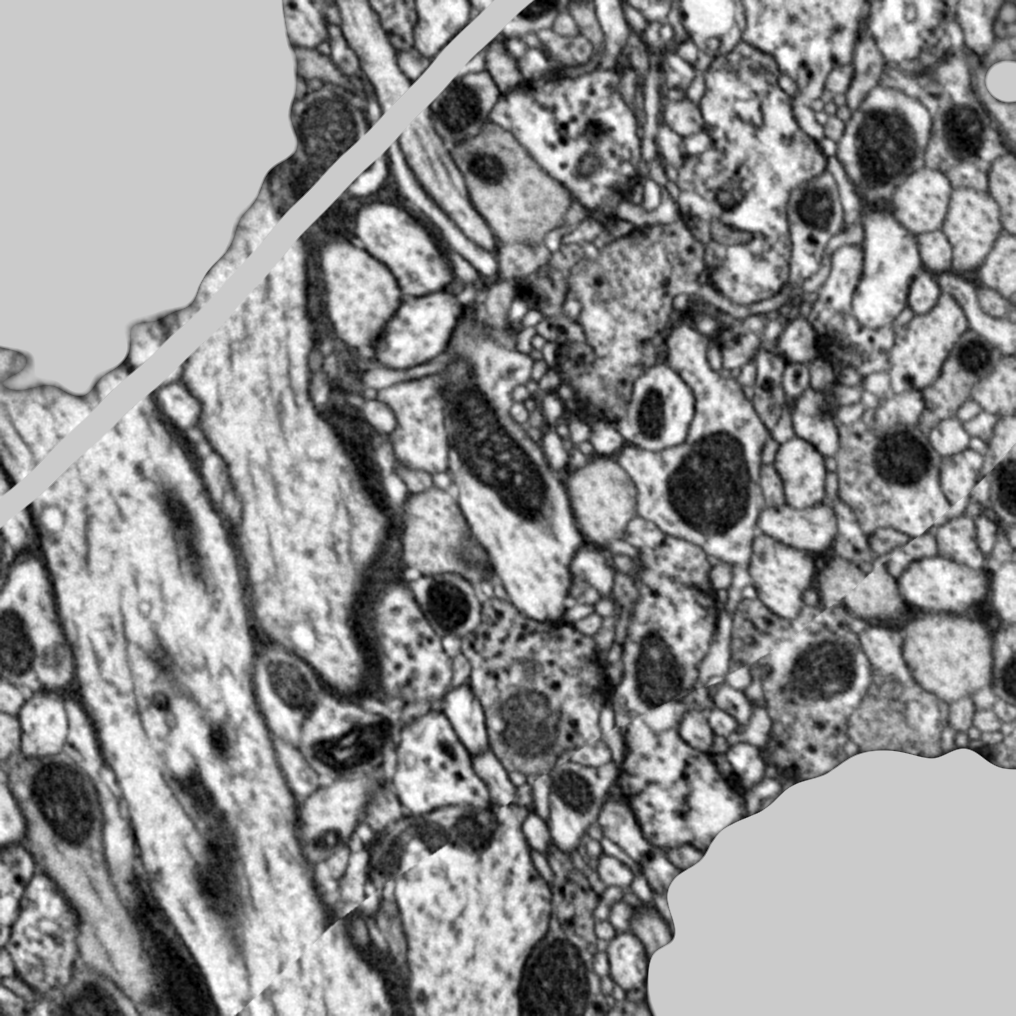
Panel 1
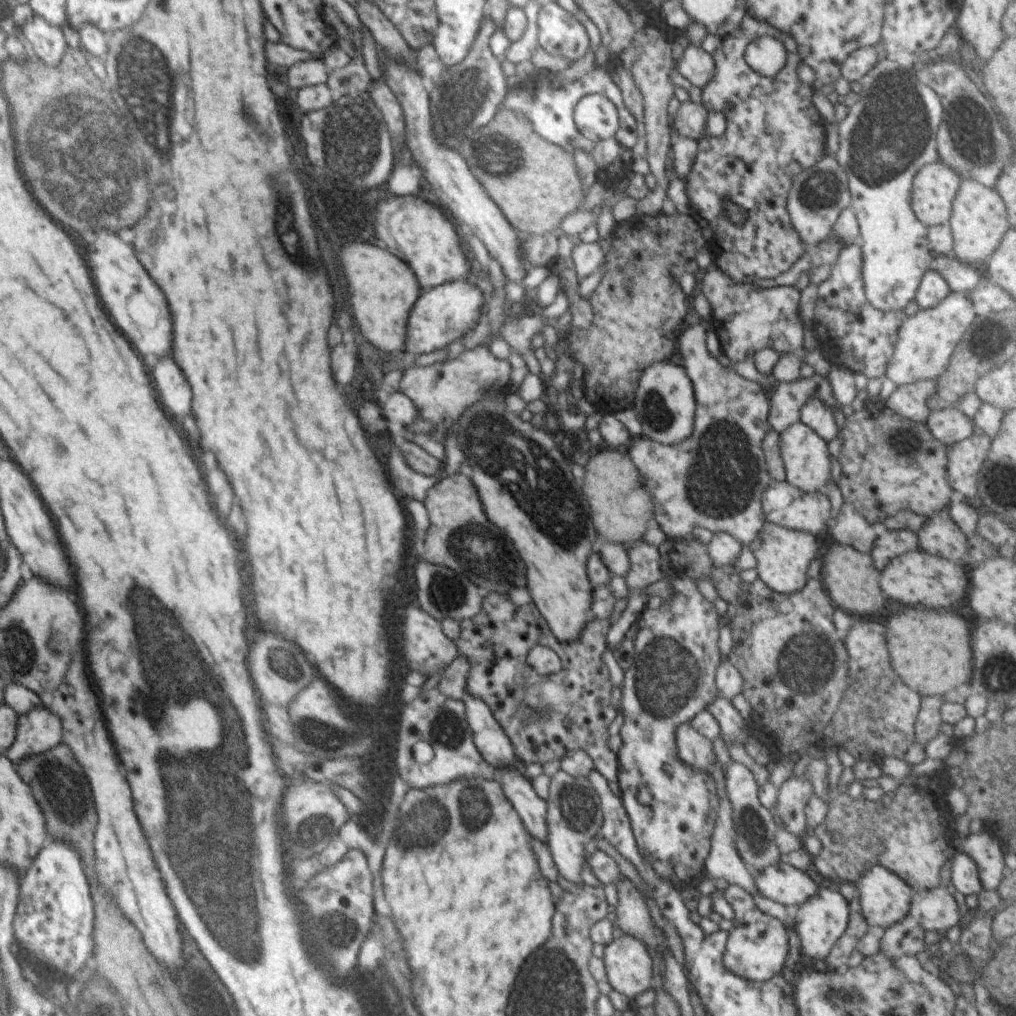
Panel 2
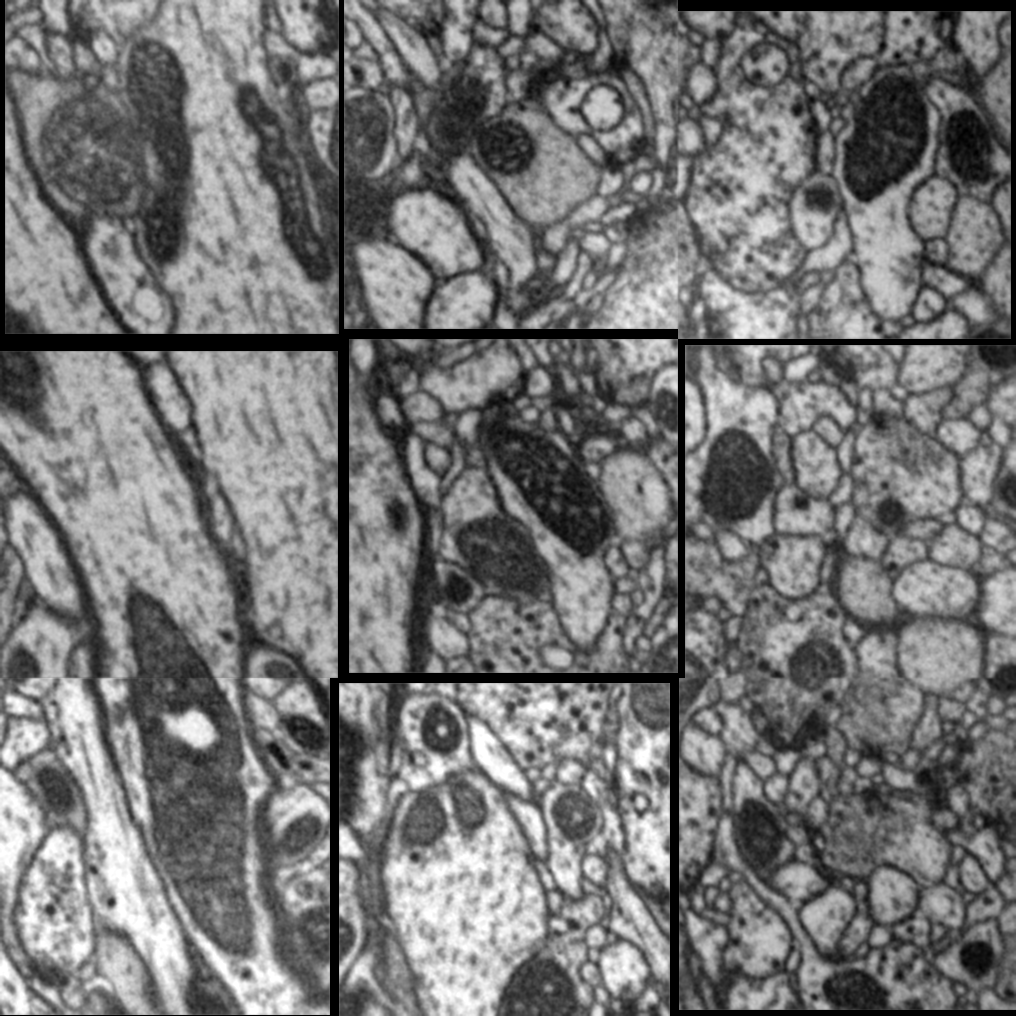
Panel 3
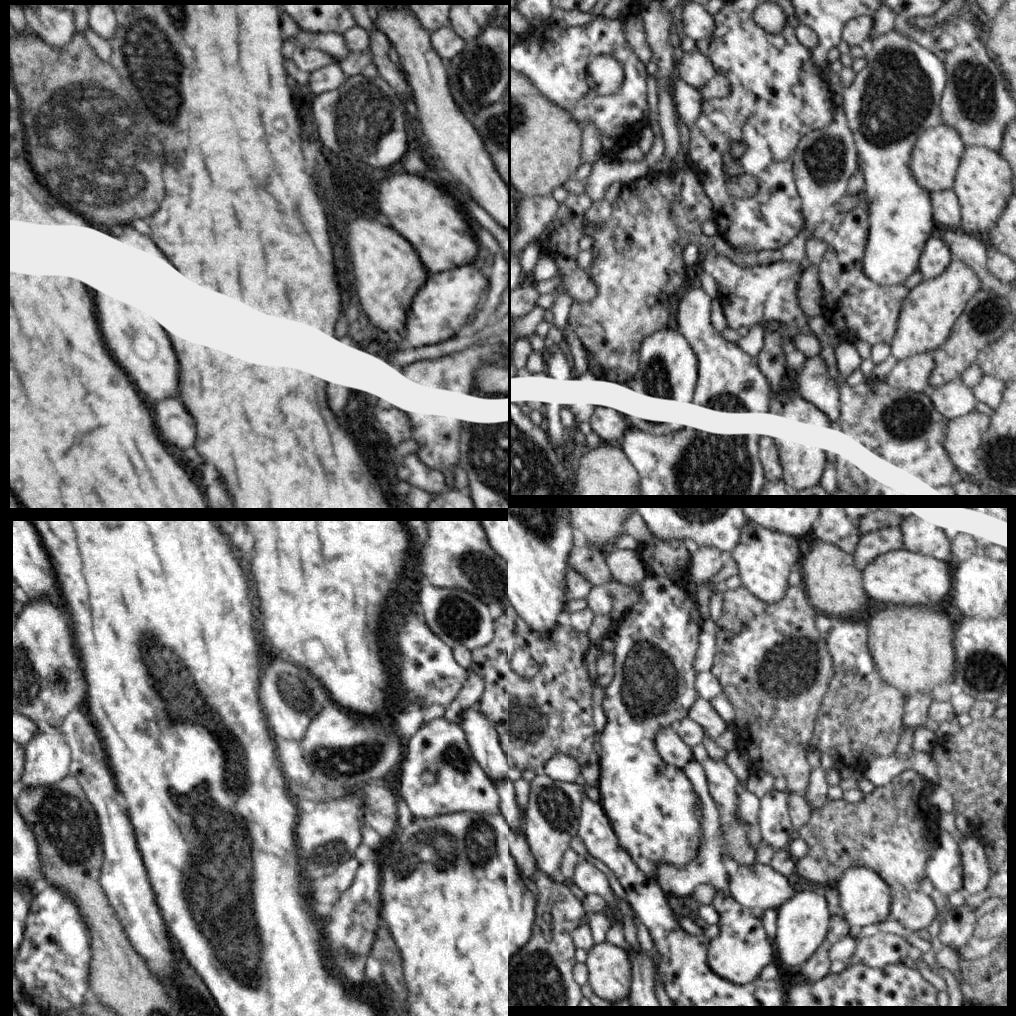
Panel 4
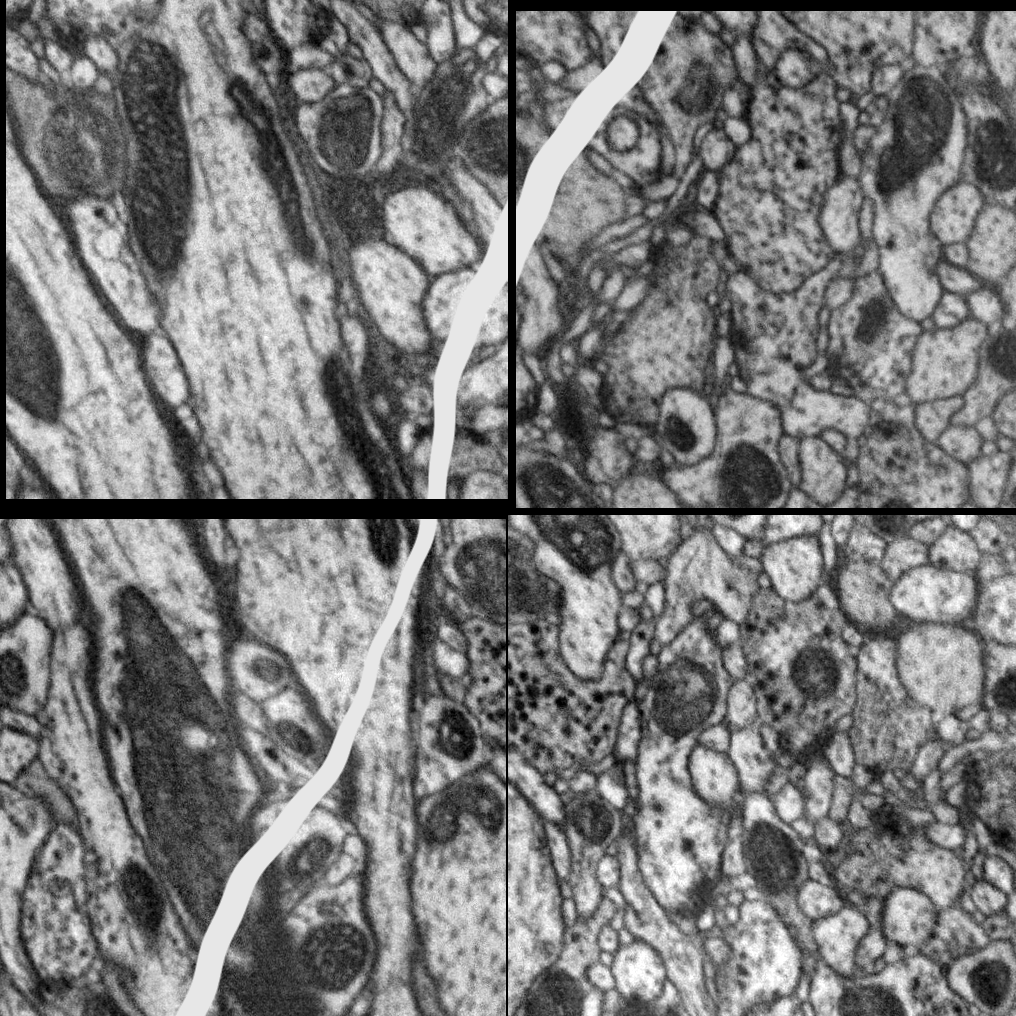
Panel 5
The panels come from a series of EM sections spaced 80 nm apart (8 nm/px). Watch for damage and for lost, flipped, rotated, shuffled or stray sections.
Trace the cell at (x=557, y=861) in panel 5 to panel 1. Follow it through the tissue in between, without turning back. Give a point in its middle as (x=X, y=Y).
(x=503, y=794)

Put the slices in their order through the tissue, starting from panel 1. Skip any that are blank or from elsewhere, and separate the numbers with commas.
1, 4, 2, 3, 5

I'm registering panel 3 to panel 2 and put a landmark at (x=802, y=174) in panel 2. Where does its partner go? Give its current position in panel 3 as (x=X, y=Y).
(x=796, y=184)

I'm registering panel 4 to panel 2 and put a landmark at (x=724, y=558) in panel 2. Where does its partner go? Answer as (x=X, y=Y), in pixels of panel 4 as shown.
(x=709, y=565)

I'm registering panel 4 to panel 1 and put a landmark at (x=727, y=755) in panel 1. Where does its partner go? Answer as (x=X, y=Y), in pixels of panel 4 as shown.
(x=695, y=761)

